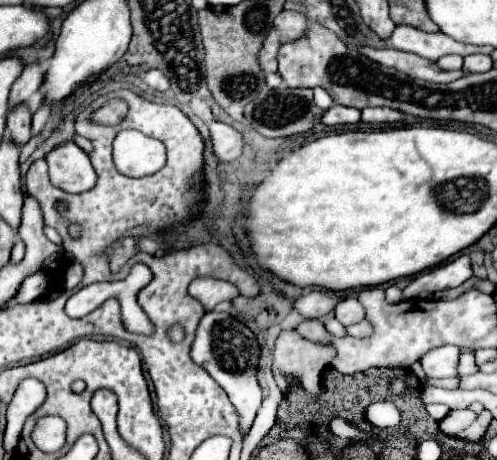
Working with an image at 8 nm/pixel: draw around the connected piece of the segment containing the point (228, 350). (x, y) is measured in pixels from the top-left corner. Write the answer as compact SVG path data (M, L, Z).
M208 312L196 330L196 340L190 350L192 360L202 366L228 394L230 402L234 404L238 416L240 416L240 434L248 436L256 412L262 406L264 400L264 390L258 382L258 362L260 362L260 344L254 336L254 332L238 322L234 316L226 312Z

